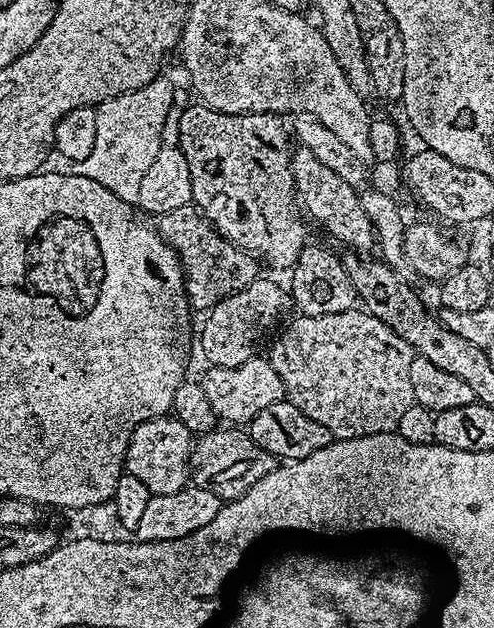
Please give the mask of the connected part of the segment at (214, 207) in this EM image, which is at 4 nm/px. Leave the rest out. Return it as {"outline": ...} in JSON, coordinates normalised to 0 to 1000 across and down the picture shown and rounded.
{"outline":[[[415,167],[399,169],[381,172],[362,186],[356,221],[358,234],[372,244],[372,256],[381,256],[381,275],[389,275],[391,328],[468,387],[518,403],[526,400],[528,411],[538,411],[555,425],[593,427],[623,379],[619,361],[603,344],[605,331],[589,325],[599,306],[587,274],[587,247],[577,240],[583,209],[571,204],[573,191],[561,182],[464,183]]]}

